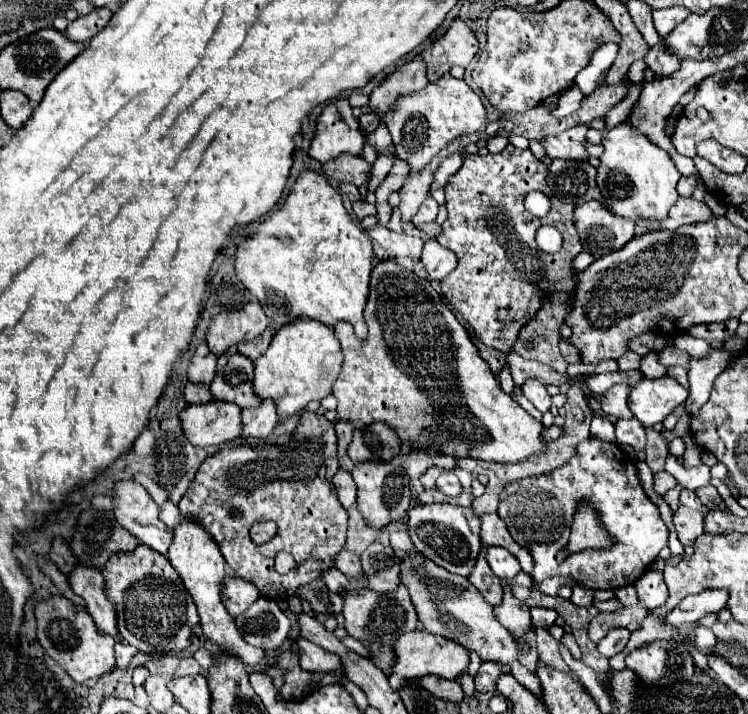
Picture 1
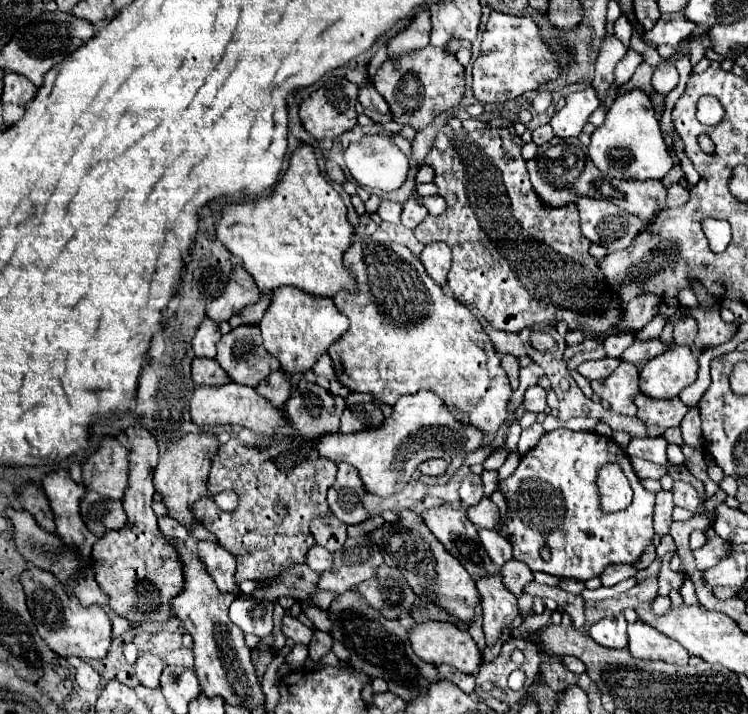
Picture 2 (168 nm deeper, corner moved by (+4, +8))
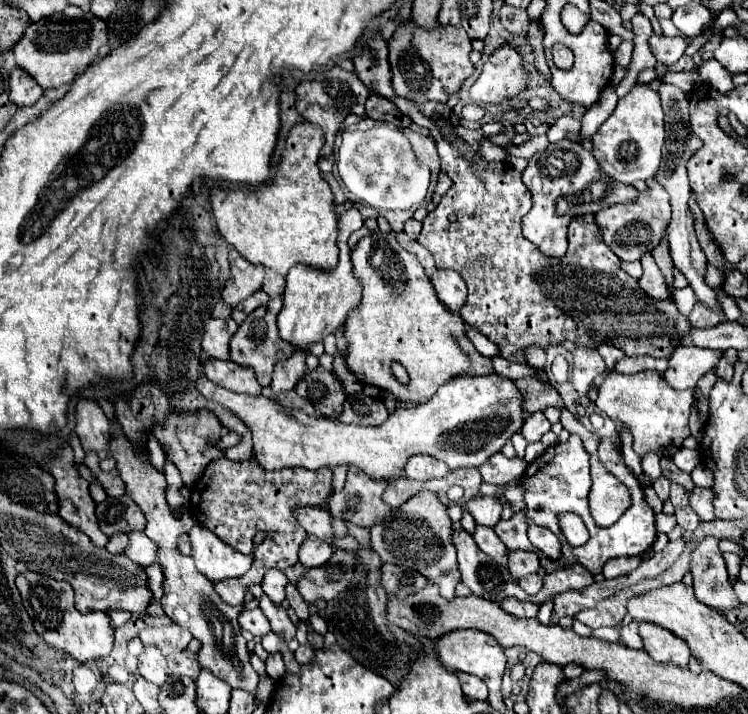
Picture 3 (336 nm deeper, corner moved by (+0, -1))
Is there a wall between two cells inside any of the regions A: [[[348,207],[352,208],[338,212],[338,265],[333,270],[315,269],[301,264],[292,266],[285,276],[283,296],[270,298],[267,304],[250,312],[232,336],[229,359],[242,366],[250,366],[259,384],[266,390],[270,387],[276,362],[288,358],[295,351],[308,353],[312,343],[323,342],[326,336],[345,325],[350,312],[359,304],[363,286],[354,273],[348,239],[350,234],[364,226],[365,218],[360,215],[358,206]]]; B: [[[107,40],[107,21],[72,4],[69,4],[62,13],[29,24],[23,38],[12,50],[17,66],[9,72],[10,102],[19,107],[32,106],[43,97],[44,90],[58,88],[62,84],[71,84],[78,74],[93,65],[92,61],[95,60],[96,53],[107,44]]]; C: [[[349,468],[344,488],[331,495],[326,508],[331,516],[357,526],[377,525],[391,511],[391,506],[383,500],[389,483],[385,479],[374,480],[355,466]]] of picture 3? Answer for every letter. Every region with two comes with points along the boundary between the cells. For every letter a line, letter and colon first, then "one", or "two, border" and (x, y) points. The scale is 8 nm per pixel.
A: two, border (282, 296), (282, 306), (278, 310), (276, 317), (277, 331), (295, 350)
B: two, border (17, 66), (28, 73), (44, 89)
C: one

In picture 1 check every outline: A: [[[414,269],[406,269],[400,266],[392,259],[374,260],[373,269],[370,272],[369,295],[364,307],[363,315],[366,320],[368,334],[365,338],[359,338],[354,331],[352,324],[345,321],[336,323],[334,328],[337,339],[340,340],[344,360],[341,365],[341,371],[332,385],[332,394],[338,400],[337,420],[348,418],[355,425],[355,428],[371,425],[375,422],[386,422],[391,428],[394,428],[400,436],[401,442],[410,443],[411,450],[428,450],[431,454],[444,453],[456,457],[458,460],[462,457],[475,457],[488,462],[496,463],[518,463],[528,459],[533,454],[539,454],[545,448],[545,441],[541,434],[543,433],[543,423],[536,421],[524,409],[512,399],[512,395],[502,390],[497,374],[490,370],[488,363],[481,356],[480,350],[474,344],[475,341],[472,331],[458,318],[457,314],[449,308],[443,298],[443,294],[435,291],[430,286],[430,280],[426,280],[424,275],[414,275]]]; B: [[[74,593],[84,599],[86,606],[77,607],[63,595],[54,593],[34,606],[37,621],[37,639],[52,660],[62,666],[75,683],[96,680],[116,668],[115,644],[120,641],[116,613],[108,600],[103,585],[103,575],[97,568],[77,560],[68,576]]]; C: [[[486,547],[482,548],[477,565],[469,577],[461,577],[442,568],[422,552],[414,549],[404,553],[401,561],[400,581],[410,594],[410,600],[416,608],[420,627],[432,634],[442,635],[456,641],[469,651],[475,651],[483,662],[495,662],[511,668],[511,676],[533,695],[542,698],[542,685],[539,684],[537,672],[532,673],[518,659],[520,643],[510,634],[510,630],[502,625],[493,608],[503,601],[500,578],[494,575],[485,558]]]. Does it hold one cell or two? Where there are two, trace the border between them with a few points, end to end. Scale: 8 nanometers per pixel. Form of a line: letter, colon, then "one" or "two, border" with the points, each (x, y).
A: one
B: two, border (85, 608), (93, 618), (97, 628), (101, 632), (110, 634), (117, 641)
C: two, border (467, 577), (483, 599), (493, 607)

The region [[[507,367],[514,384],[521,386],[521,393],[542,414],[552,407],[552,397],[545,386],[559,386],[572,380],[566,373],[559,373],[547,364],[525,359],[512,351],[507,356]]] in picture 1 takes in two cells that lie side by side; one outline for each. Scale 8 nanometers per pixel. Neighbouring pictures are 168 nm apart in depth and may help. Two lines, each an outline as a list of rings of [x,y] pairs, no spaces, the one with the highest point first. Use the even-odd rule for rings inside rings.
[[[512,351],[507,356],[507,367],[510,368],[514,384],[519,386],[524,385],[528,379],[536,379],[544,386],[559,386],[572,380],[566,373],[559,373],[547,364],[525,359]]]
[[[528,379],[524,382],[524,385],[521,386],[521,389],[524,397],[531,401],[540,413],[543,414],[546,413],[546,411],[550,411],[550,407],[552,407],[552,397],[544,384],[536,379]]]

